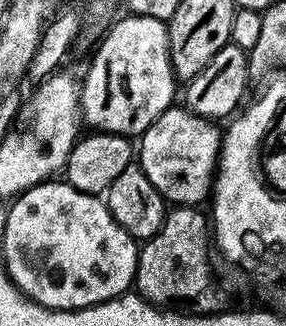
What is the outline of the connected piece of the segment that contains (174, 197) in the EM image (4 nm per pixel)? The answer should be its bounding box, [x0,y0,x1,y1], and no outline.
[139,106,222,206]

